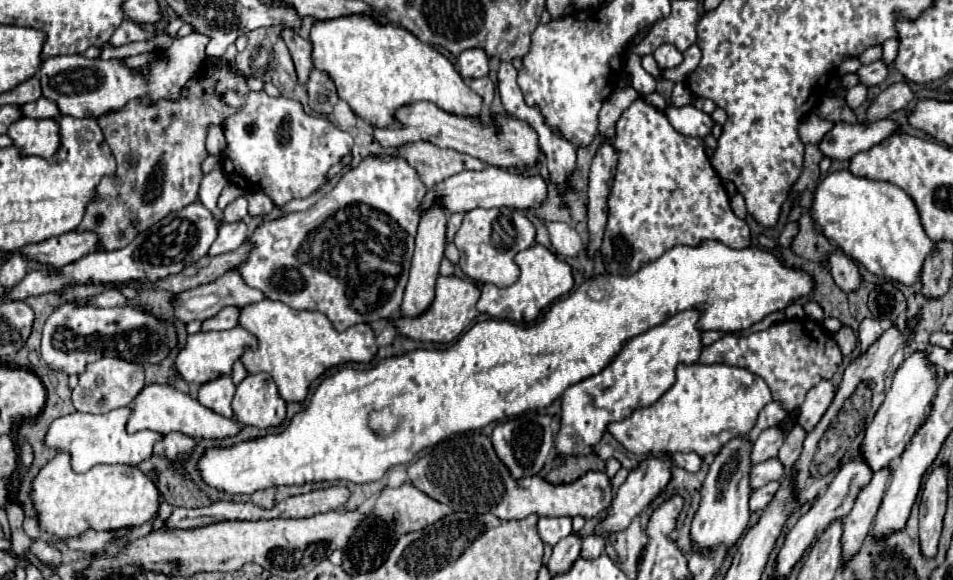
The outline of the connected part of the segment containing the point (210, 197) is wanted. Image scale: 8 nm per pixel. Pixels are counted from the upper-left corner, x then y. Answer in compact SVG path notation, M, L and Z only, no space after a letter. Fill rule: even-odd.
M214 170L202 178L202 184L200 184L200 190L198 190L200 202L214 214L214 218L218 218L218 226L224 224L224 214L218 208L218 196L220 196L220 192L226 184L228 184L228 180L226 180L224 172Z

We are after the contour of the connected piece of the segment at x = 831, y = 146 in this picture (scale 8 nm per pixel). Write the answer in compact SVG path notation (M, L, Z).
M890 118L878 120L868 126L838 122L820 142L820 150L828 158L848 160L858 152L870 150L870 146L876 146L878 142L886 140L890 134L904 134L898 122Z

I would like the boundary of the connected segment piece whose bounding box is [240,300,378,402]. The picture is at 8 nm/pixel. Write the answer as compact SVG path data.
M262 300L258 304L244 306L240 326L258 338L258 348L244 352L242 364L250 374L268 372L284 402L304 402L310 384L326 370L346 362L368 364L378 352L374 330L368 324L356 324L338 332L322 312L300 312L284 302Z

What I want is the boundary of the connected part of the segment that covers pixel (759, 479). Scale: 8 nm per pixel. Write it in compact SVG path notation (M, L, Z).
M776 458L760 462L760 464L752 466L752 470L750 470L750 488L758 490L760 486L764 486L772 480L780 480L784 476L784 472L786 472L784 466Z

